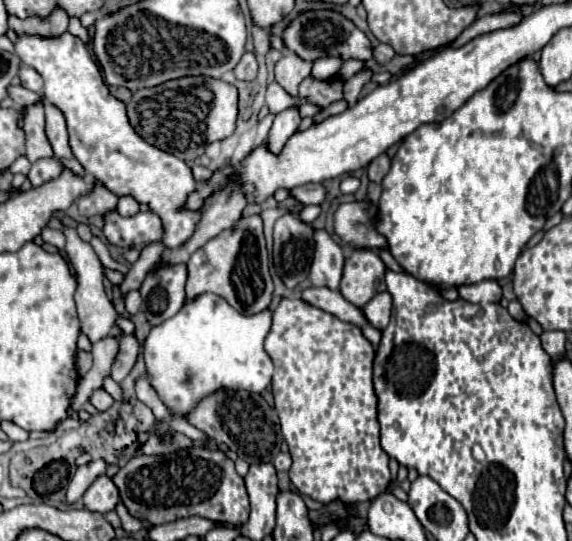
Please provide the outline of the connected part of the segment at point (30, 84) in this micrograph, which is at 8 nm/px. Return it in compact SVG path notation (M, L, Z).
M23 65L23 67L19 69L19 79L21 79L21 85L23 85L25 89L37 91L37 93L43 89L43 79L39 77L39 73L37 73L35 69L31 69L31 67L27 67L27 65Z

